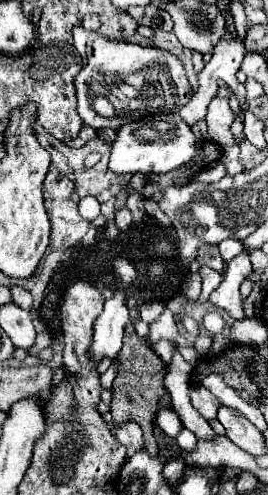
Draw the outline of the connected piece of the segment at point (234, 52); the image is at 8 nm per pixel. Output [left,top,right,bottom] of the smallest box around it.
[180,29,246,125]

